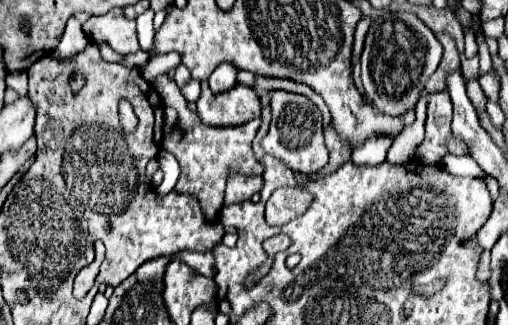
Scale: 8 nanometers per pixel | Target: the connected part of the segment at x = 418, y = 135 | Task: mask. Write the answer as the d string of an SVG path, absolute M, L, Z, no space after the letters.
M424 90L420 96L420 102L416 104L416 122L412 126L404 126L404 130L392 140L392 146L388 148L386 162L390 164L406 164L414 156L414 150L424 140L424 120L426 120L426 102L428 92Z

